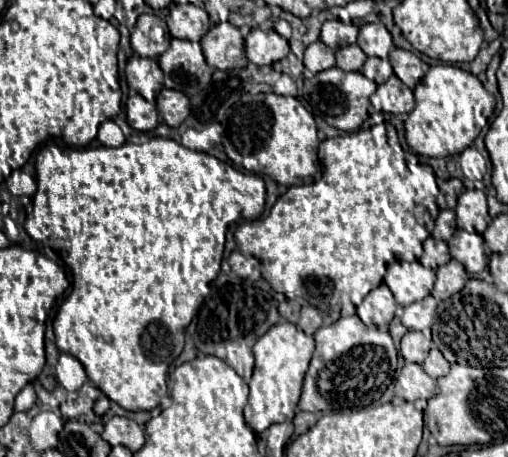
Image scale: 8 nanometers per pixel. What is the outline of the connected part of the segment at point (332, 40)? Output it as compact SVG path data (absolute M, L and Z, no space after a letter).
M330 19L322 25L322 35L320 41L324 41L330 49L338 51L346 45L356 43L358 37L358 27L352 23L342 23L340 19Z

